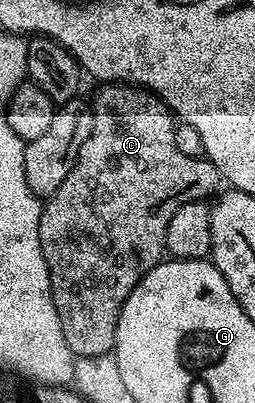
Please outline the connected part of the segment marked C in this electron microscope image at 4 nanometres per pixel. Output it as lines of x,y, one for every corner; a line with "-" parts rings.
114,82
104,83
100,88
103,89
96,94
95,101
90,101
89,104
95,123
93,134
89,134
89,138
85,138
85,142
79,146
79,157
69,178
65,178
65,182
61,182
61,186
57,186
53,195
46,197
39,223
41,254
45,254
45,262
49,266
51,293
53,294
53,302
57,306
57,318
61,318
61,330
65,334
65,342
69,346
69,350
79,358
105,355
114,349
117,318
121,316
121,306
125,306
125,298
129,298
129,294
133,294
137,282
141,282
141,278
145,278
145,274
149,270
153,270
155,265
164,259
169,218
173,218
173,214
177,214
177,210
181,210
181,206
185,206
185,202
206,201
207,195
218,184
221,184
217,166
213,166
211,160
203,156
186,156
181,154
181,150
177,150
176,117
155,93
133,84
116,84

